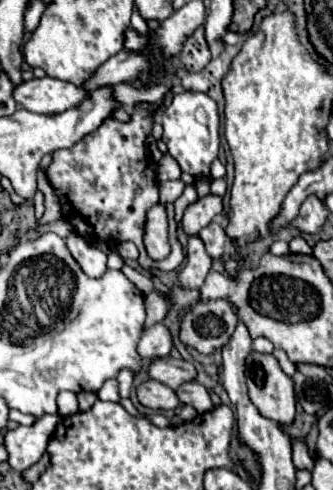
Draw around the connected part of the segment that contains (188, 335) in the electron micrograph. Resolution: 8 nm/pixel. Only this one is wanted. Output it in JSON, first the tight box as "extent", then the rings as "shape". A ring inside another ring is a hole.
{"extent":[179,300,239,354],"shape":[[[211,300],[211,304],[195,304],[195,308],[191,312],[187,312],[181,322],[179,338],[189,348],[195,348],[203,354],[213,354],[217,348],[223,348],[229,342],[229,338],[235,332],[237,322],[239,322],[237,314],[233,312],[231,304],[227,304],[225,300]]]}

